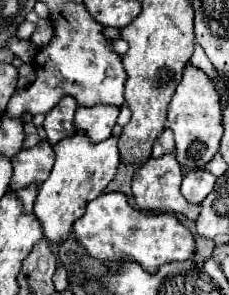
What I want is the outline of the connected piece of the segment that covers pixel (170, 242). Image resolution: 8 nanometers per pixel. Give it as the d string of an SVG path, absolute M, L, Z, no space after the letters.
M101 193L87 203L85 215L73 223L77 243L99 261L119 261L125 255L133 257L147 271L157 271L159 265L171 261L187 261L193 255L193 235L173 215L149 215L135 211L123 193Z

